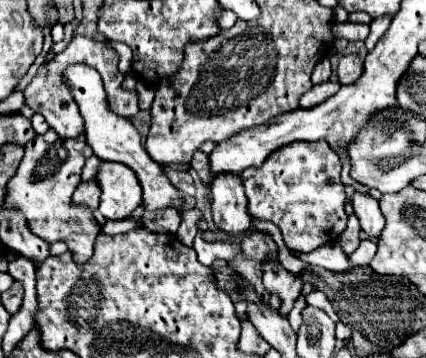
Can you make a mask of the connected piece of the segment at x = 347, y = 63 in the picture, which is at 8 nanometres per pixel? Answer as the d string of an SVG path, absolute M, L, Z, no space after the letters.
M356 54L342 56L340 64L338 64L338 80L340 80L340 84L356 82L360 78L360 74L362 74L362 68L364 68L364 62L362 62L360 56L356 56Z

